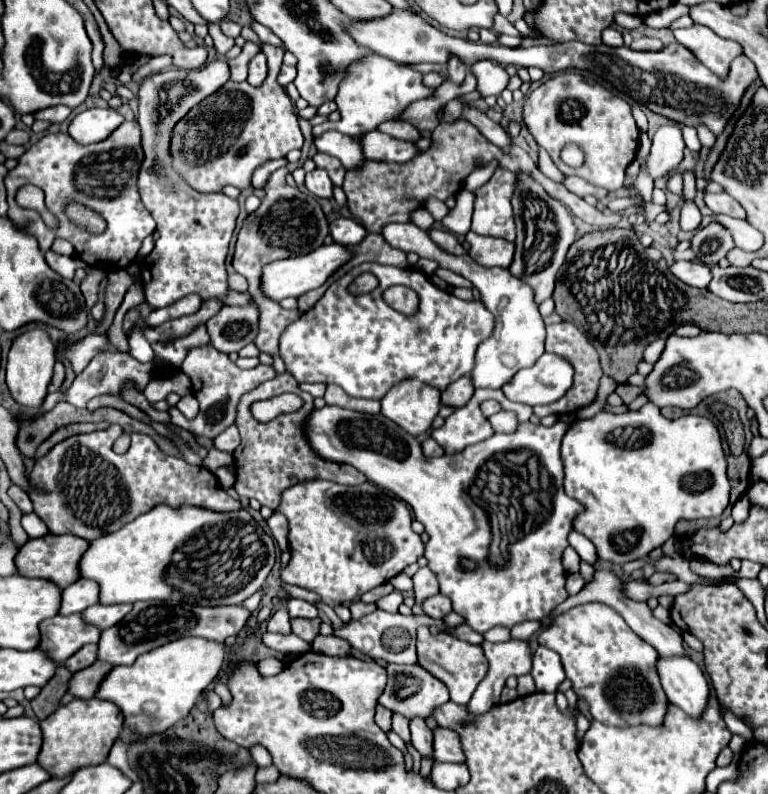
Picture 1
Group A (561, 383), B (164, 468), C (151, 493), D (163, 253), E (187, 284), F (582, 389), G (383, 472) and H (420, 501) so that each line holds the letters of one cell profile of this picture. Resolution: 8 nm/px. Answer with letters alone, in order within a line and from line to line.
A
B C
D E
F
G H

